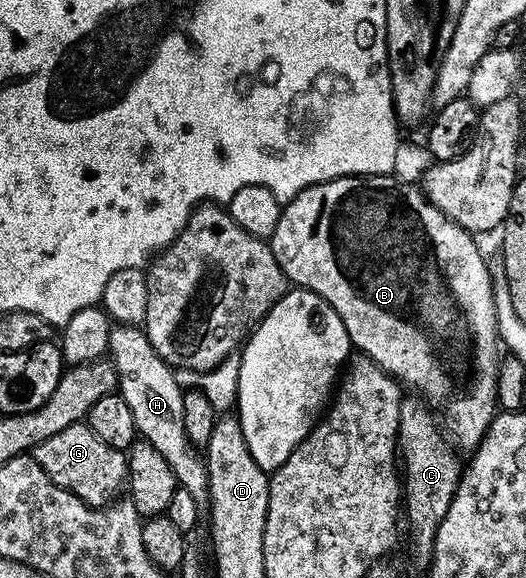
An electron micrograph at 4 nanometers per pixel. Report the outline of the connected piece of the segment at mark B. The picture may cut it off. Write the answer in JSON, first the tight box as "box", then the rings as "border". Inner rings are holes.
{"box":[268,174,499,452],"border":[[[388,174],[336,178],[303,188],[303,192],[299,192],[290,202],[284,203],[279,216],[279,224],[275,224],[273,237],[268,239],[275,260],[279,260],[279,268],[283,268],[290,283],[296,284],[302,290],[315,292],[324,302],[331,304],[339,320],[343,320],[343,328],[347,328],[350,343],[356,349],[358,346],[361,349],[358,351],[364,357],[375,360],[375,364],[379,364],[392,378],[396,378],[402,387],[409,389],[410,386],[413,390],[422,390],[426,398],[424,401],[430,407],[438,406],[439,409],[445,410],[443,426],[447,431],[448,441],[458,451],[466,450],[466,452],[477,449],[487,428],[499,413],[497,405],[499,339],[497,337],[497,313],[493,299],[493,276],[490,263],[485,263],[477,242],[478,239],[468,230],[459,228],[459,224],[455,224],[446,214],[439,212],[439,208],[435,208],[435,204],[431,204],[418,187],[416,190],[411,183],[400,182],[397,176]]]}

